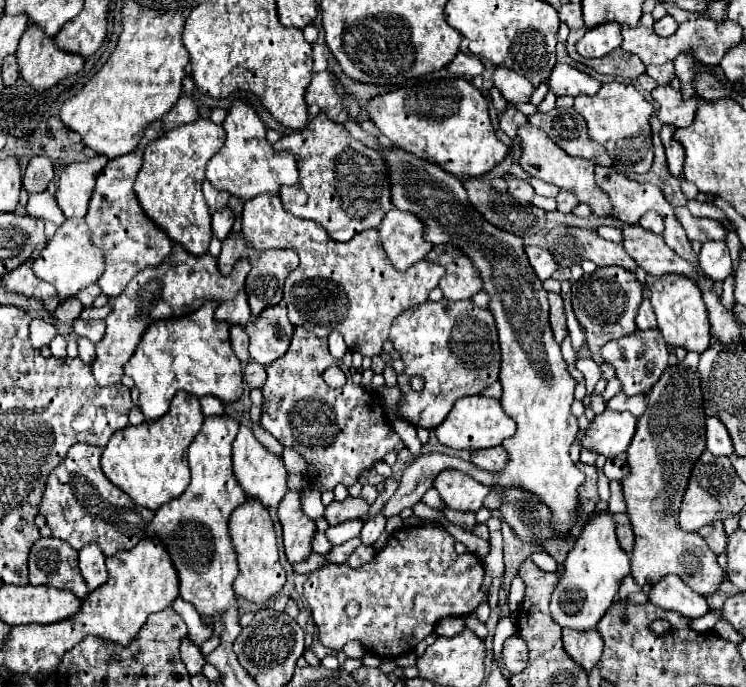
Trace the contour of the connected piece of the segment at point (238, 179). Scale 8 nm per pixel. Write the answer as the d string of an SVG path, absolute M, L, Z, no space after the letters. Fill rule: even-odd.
M243 100L233 102L223 122L223 128L227 132L225 146L207 164L207 180L213 184L213 188L241 200L249 200L259 194L279 194L281 186L297 184L299 172L295 158L289 152L273 150L273 146L265 138L267 128L259 120L253 106L245 104Z

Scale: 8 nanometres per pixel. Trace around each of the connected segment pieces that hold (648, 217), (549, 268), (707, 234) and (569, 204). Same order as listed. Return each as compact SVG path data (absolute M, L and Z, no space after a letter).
M647 212L647 214L639 220L639 224L641 224L645 230L651 230L651 232L655 232L655 234L663 234L663 230L665 230L663 220L661 220L661 216L657 216L657 212Z
M527 246L527 256L529 256L529 262L531 262L535 274L539 276L539 280L551 278L551 274L559 268L555 256L549 250L545 250L545 248Z
M675 208L675 216L681 222L681 226L685 228L689 240L699 240L699 242L725 240L727 230L717 220L695 218L695 216L691 216L691 212L687 208Z
M561 190L561 192L557 194L555 202L557 202L557 210L563 212L563 214L569 214L569 212L577 206L577 198L573 198L573 194L569 194L569 192L565 192L565 190Z

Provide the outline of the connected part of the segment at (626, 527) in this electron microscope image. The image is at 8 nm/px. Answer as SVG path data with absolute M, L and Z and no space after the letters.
M613 514L613 520L615 520L615 532L617 532L617 542L619 546L625 550L625 552L631 552L633 550L633 528L631 528L631 522L627 518L627 514Z

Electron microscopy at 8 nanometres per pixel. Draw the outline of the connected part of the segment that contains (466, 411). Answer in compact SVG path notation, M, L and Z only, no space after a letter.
M479 394L457 400L449 416L439 424L439 428L435 428L435 436L443 446L467 452L499 446L505 438L513 436L513 432L515 432L515 420L503 412L499 400L485 398Z

